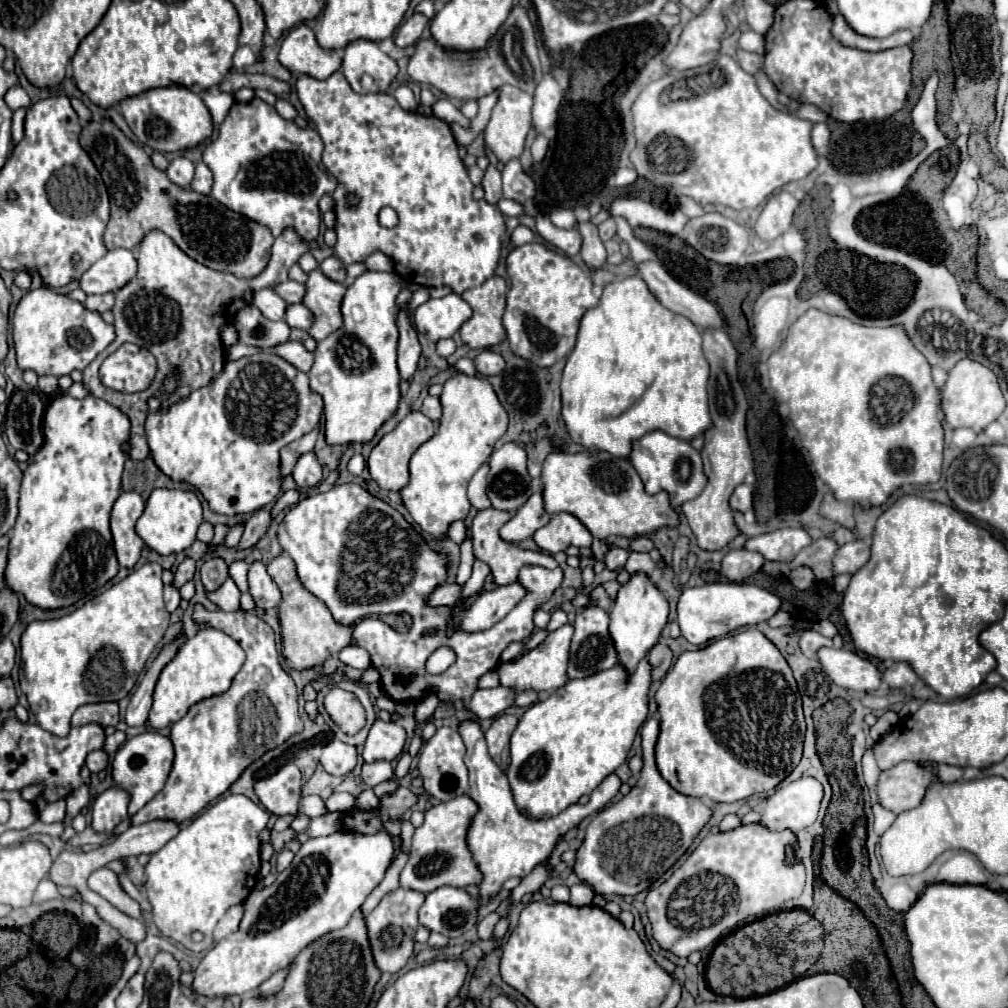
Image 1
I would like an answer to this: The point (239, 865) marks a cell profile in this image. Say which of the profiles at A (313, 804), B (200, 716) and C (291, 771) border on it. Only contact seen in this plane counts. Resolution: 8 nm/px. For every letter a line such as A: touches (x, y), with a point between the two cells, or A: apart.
A: apart
B: touches (195, 817)
C: touches (264, 808)

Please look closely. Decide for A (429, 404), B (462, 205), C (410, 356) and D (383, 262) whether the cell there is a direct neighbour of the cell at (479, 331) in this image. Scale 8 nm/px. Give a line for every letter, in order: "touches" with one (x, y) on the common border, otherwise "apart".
A: apart
B: touches (477, 285)
C: apart
D: apart

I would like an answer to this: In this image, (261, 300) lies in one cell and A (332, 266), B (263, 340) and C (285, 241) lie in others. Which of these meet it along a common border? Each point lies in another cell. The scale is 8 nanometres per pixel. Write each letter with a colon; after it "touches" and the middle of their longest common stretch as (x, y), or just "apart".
A: apart
B: touches (264, 315)
C: touches (263, 289)

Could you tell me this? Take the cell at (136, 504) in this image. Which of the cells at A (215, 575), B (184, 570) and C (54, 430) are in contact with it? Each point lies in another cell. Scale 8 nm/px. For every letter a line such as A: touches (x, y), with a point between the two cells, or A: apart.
A: apart
B: apart
C: touches (111, 531)

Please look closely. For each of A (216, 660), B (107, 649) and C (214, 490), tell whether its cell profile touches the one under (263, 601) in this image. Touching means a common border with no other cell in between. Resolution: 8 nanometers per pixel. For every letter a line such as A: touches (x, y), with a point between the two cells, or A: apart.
A: apart
B: apart
C: apart

